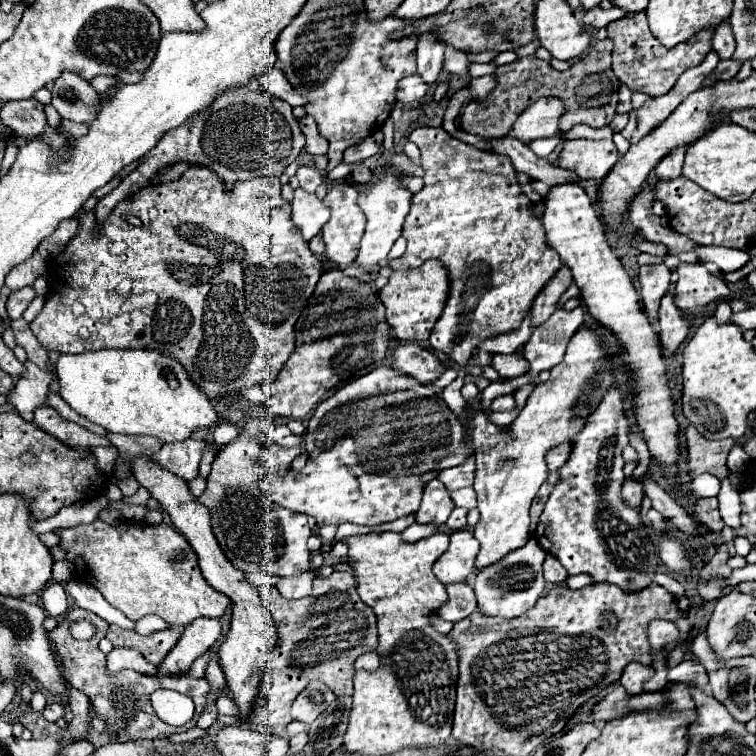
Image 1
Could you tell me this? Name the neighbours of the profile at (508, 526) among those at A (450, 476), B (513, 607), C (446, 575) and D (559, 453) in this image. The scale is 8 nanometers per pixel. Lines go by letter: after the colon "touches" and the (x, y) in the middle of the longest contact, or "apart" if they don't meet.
A: touches (475, 470)
B: touches (505, 553)
C: touches (478, 548)
D: touches (545, 459)

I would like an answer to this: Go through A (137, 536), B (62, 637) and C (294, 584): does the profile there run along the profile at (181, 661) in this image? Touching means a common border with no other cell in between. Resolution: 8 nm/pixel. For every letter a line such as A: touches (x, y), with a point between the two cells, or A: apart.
A: touches (200, 617)
B: touches (171, 676)
C: apart

